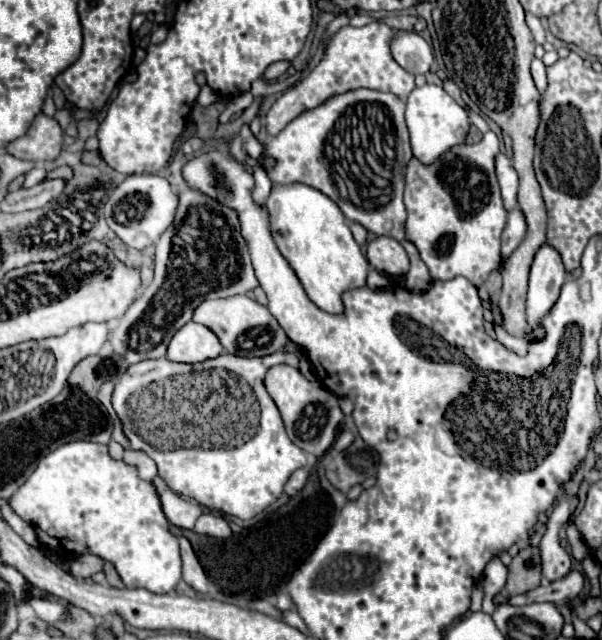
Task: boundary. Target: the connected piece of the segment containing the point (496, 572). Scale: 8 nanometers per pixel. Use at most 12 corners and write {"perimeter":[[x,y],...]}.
{"perimeter":[[499,558],[481,576],[482,610],[493,614],[493,598],[503,589],[507,568]]}

